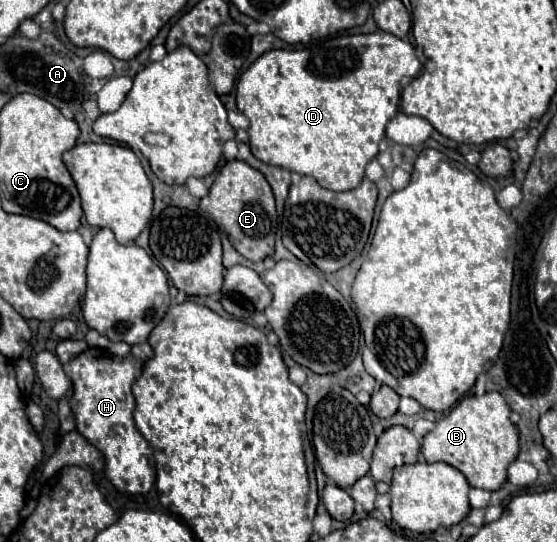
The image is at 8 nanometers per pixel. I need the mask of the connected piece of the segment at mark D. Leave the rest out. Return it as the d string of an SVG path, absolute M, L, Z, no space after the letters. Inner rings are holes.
M388 32L336 36L304 50L270 50L262 54L238 80L238 110L250 118L248 136L252 154L272 166L312 176L320 186L334 192L356 188L364 178L366 164L376 158L386 134L386 122L398 112L404 78L422 70L414 46Z

